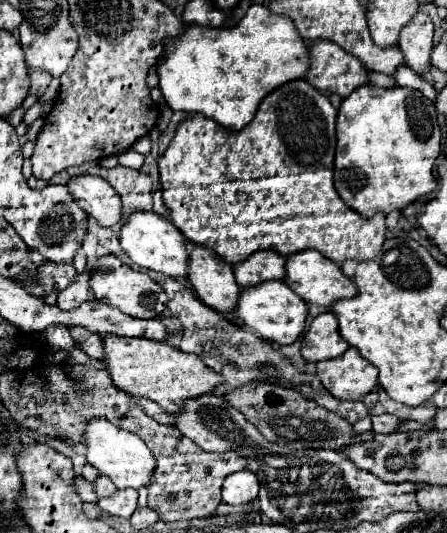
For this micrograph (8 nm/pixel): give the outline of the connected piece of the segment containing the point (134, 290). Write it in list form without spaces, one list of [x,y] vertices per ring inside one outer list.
[[[101,256],[91,268],[91,288],[95,298],[105,300],[107,304],[119,308],[121,312],[135,316],[135,318],[157,318],[167,310],[167,294],[153,282],[145,272],[131,270],[123,260],[117,256]]]

